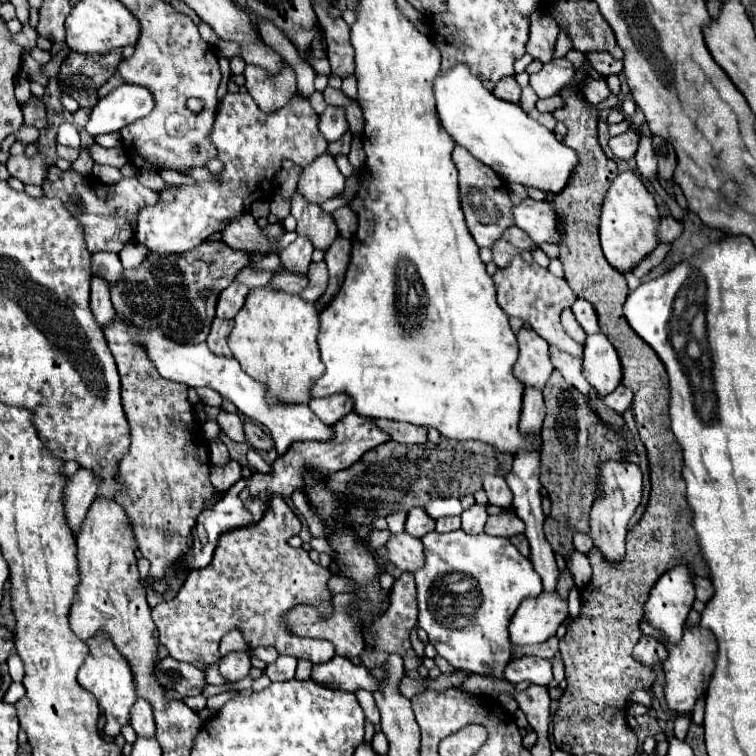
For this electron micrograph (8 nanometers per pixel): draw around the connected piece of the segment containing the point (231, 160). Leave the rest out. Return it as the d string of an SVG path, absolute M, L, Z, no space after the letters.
M228 93L216 113L212 143L218 149L218 159L224 163L218 185L204 181L166 189L160 193L160 203L156 207L140 211L136 241L148 251L158 255L192 251L212 233L226 227L228 219L246 213L254 201L270 197L274 191L272 179L282 159L306 167L328 149L328 141L318 131L318 115L312 111L310 101L300 95L294 95L288 107L274 115L264 115L248 93Z

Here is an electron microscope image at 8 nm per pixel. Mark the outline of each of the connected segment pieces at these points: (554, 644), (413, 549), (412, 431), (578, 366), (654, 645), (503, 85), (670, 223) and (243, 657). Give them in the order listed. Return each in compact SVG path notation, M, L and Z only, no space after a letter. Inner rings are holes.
M552 637L544 641L542 645L524 645L524 647L512 647L512 659L524 657L524 655L538 655L544 659L552 659L558 653L558 639Z
M392 535L388 541L388 559L392 565L400 567L402 571L414 573L420 567L424 567L424 551L422 551L422 541L408 535Z
M378 419L376 425L386 431L394 441L404 443L404 445L414 445L414 443L426 443L426 427L416 427L410 423L400 423L400 421L386 421Z
M550 347L550 361L564 375L564 379L570 385L574 385L580 393L588 395L590 385L588 385L588 381L582 375L582 359L576 359L576 357L560 351L558 347Z
M642 635L642 639L636 643L632 655L636 661L640 661L644 665L658 665L658 663L664 663L664 659L668 657L668 651L660 641Z
M504 77L504 79L496 85L494 95L496 95L498 99L504 99L504 101L520 103L520 85L516 83L514 77Z
M662 217L660 227L658 227L658 237L660 237L660 241L662 241L662 239L668 239L668 237L676 239L678 235L682 235L682 223L676 221L674 217ZM672 235L674 235L674 237L672 237Z
M238 651L238 653L228 653L226 657L220 659L220 675L228 681L228 683L236 683L240 679L244 679L250 671L250 657L246 655L246 651Z

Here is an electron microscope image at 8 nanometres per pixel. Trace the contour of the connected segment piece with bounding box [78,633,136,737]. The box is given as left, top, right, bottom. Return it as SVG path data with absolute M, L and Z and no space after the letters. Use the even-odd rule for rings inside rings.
M98 633L98 635L90 637L86 641L86 645L88 645L90 653L78 671L78 683L98 699L100 707L104 707L104 717L106 717L104 733L110 737L116 737L120 733L120 729L126 723L130 723L130 707L136 701L134 677L132 677L132 671L128 667L128 661L116 651L116 647L108 635Z

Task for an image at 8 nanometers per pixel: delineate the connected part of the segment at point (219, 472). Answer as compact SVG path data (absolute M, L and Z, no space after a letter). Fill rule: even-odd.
M232 460L223 467L210 466L210 483L218 491L228 491L238 479L240 479L240 465L232 465Z

